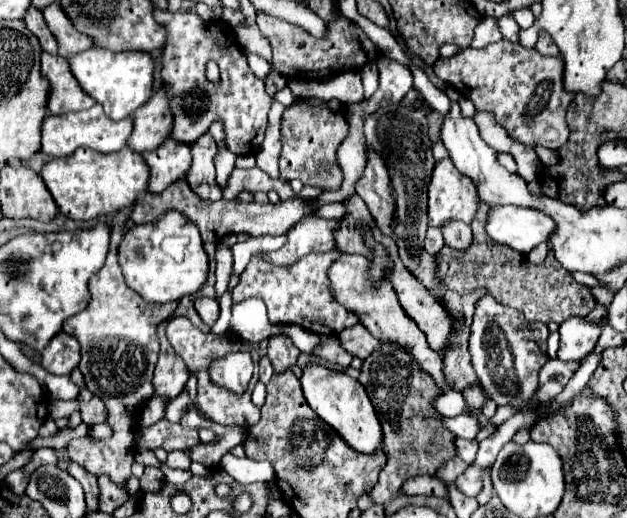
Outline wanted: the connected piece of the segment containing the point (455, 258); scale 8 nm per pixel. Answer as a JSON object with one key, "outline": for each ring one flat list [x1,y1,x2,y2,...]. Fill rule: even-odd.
{"outline":[[481,200,477,214,470,224,473,228,473,246,469,246,469,250,453,250,445,246,441,252,437,252,435,256,437,278,443,282,445,288,455,290,459,294,483,288,499,304,521,310,525,318,537,320,543,324,549,324,549,322,561,324,571,316,583,318,595,308,595,298,591,290,583,284,577,284,573,276,555,260,553,252,547,254,547,260,543,264,535,266,523,254,517,254,507,246,497,246,491,238,487,238,483,228,487,212,489,212,489,206]]}

